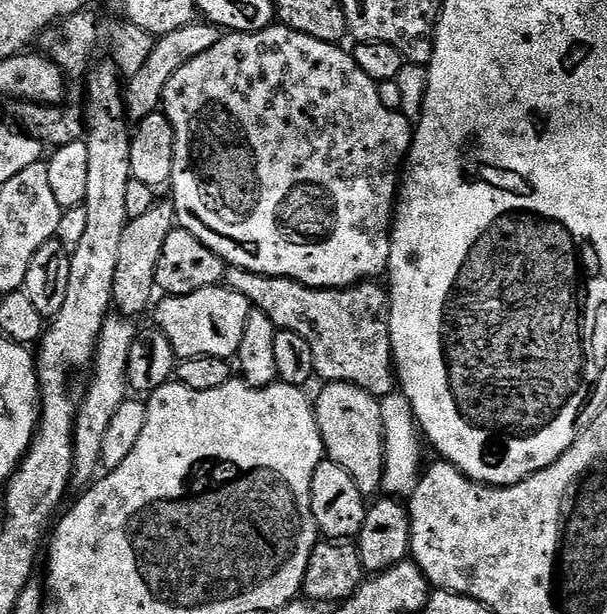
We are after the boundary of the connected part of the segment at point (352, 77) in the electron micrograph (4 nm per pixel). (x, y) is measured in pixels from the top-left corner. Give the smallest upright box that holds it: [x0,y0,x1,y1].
[161,24,413,290]

